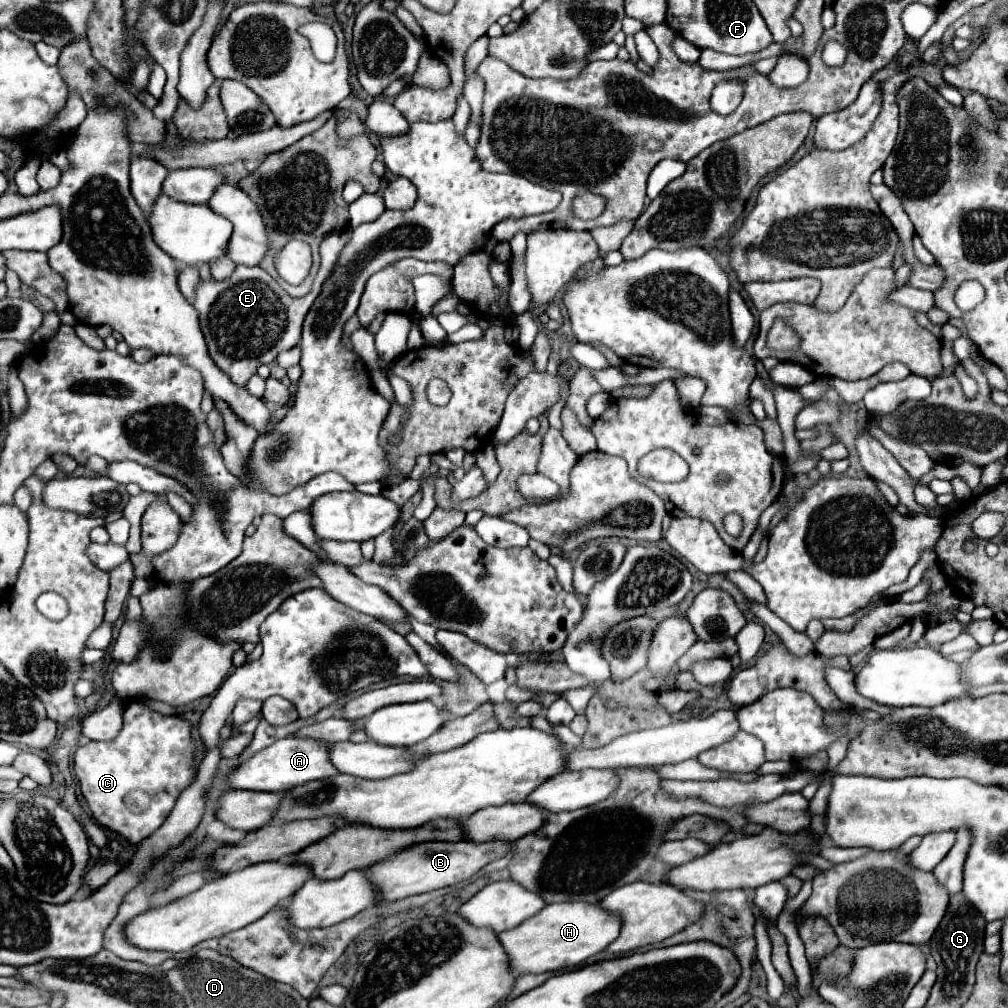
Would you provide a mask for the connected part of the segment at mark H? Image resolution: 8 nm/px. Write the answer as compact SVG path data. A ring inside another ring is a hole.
M565 902L549 904L537 916L531 916L517 928L501 932L499 944L503 944L509 956L509 968L515 974L541 974L555 972L569 966L577 966L587 958L599 954L619 936L621 920L617 914L605 912L597 904Z

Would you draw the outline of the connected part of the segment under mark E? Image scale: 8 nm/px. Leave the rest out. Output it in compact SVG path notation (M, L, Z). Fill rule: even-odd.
M341 232L331 234L321 242L319 254L321 260L325 260L325 264L319 268L311 292L303 298L291 298L265 270L257 266L237 266L235 272L223 282L209 278L197 284L193 306L199 312L199 322L209 356L217 364L217 368L221 368L221 372L225 372L233 380L233 384L245 388L249 378L261 364L271 364L279 352L289 350L299 342L305 314L309 312L311 302L319 296L321 284L329 276L337 260L337 252L341 252L347 240L349 232Z

